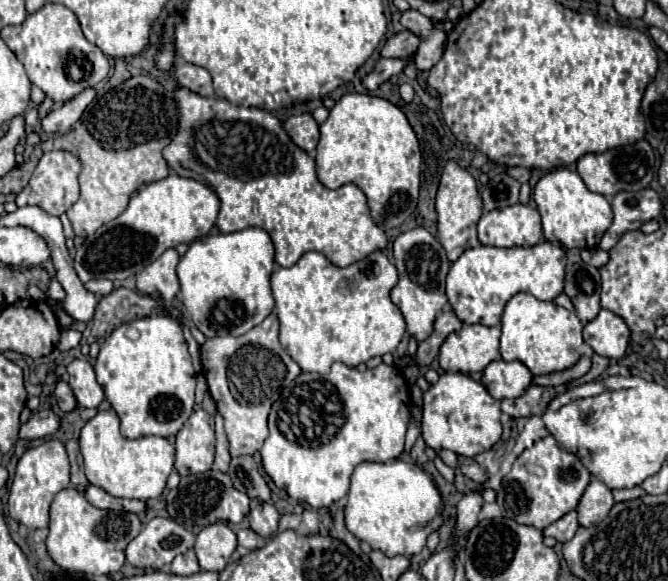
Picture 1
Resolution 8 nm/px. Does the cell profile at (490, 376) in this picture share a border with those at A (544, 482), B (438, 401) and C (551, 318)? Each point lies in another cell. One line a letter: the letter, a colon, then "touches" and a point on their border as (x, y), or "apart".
A: apart
B: touches (487, 390)
C: touches (519, 362)

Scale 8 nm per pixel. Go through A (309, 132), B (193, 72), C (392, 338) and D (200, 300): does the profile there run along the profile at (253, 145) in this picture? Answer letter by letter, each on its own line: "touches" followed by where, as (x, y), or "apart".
A: touches (295, 142)
B: touches (195, 92)
C: touches (328, 259)
D: touches (259, 228)

